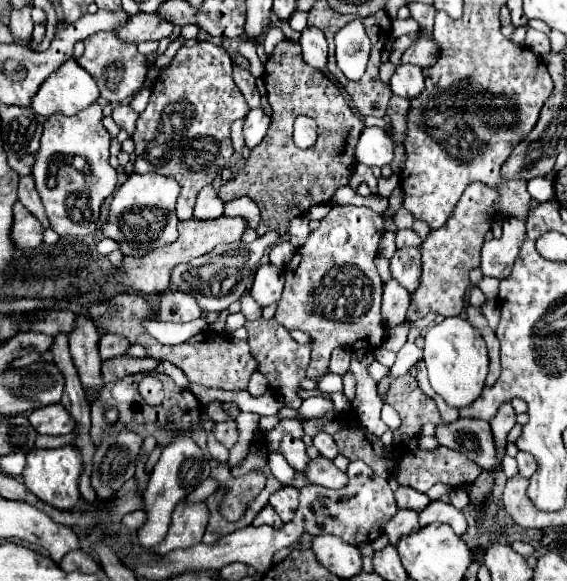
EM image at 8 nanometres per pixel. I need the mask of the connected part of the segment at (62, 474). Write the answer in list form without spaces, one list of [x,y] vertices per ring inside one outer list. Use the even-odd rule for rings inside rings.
[[[66,445],[58,449],[32,449],[26,457],[22,479],[24,479],[24,485],[44,503],[60,511],[70,511],[80,499],[80,493],[78,493],[80,473],[82,473],[82,455],[72,445]]]

